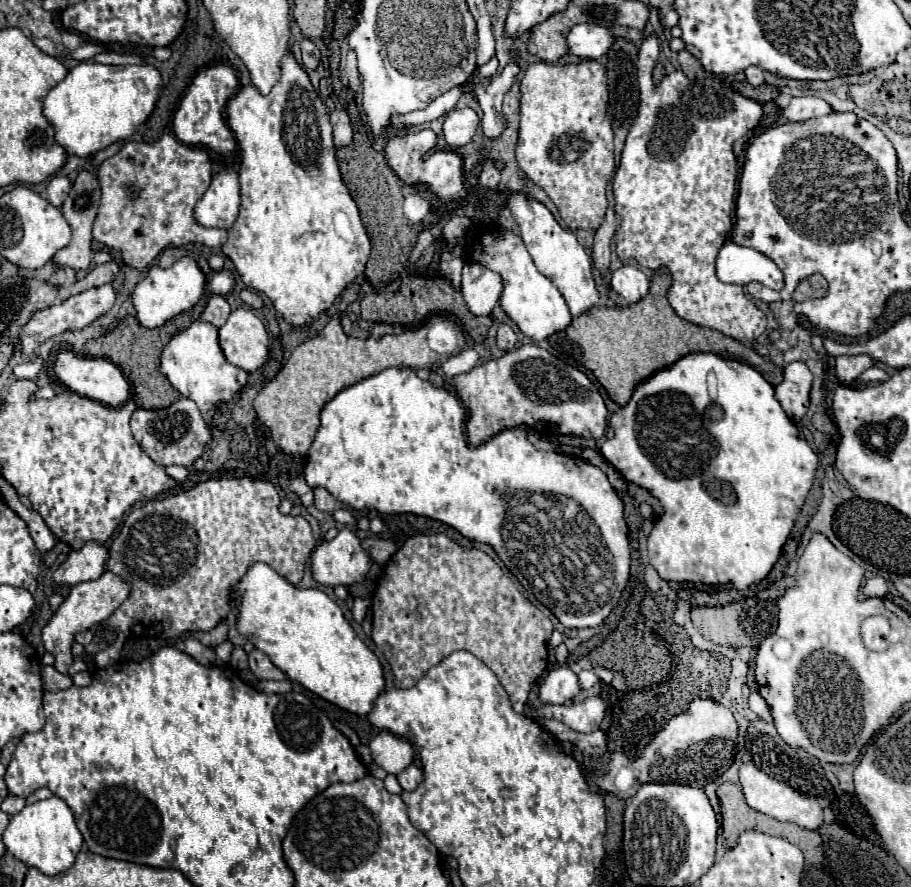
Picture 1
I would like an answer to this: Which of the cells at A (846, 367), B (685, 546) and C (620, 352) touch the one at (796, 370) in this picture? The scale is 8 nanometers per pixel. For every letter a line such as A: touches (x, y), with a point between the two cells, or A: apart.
A: apart
B: touches (782, 407)
C: touches (782, 379)

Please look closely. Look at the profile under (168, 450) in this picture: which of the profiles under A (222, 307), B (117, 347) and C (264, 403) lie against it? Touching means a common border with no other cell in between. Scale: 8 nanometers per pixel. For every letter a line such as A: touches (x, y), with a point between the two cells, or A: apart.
A: apart
B: touches (158, 409)
C: apart

